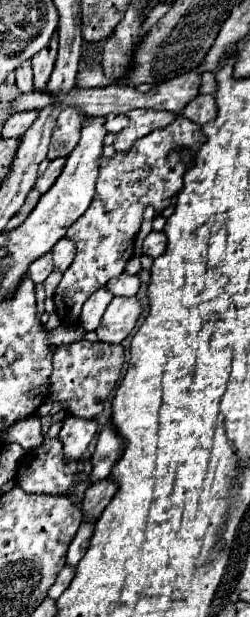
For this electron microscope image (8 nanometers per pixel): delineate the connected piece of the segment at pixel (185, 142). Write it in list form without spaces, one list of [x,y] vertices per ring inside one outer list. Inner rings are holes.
[[[178,114],[170,126],[140,138],[128,152],[116,152],[112,158],[100,158],[102,164],[92,204],[66,234],[66,238],[76,242],[78,252],[54,294],[56,314],[62,324],[76,326],[80,322],[82,306],[90,294],[106,286],[110,278],[124,272],[128,260],[134,256],[134,240],[144,220],[144,208],[154,206],[156,216],[160,216],[170,206],[170,200],[178,194],[178,190],[182,190],[182,174],[188,166],[182,162],[182,150],[190,150],[190,158],[194,158],[194,150],[198,150],[202,142],[206,142],[206,136],[200,126]]]

